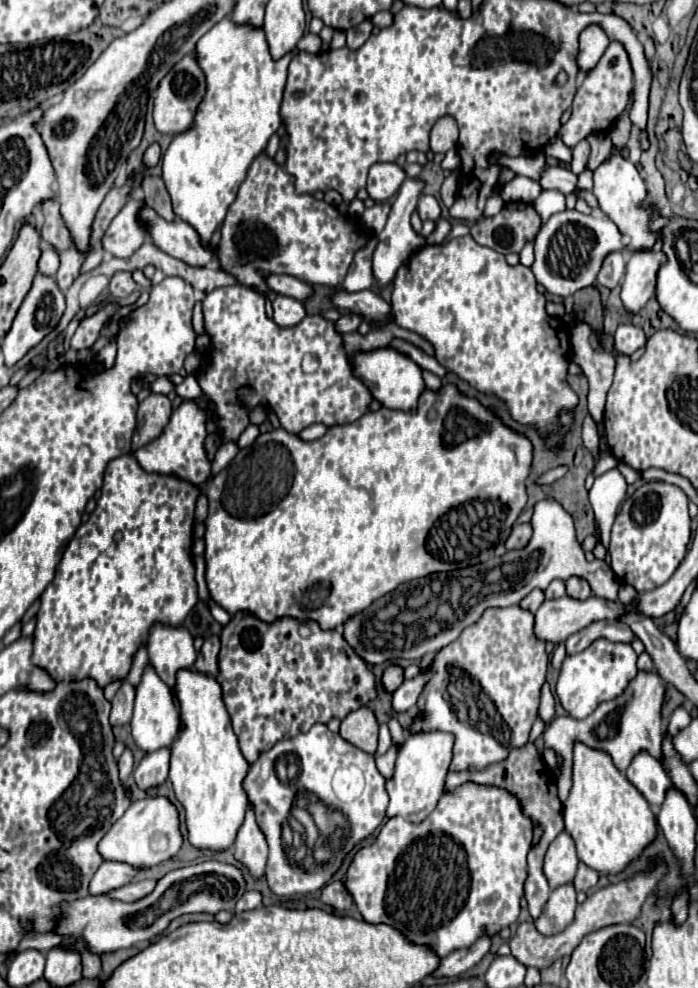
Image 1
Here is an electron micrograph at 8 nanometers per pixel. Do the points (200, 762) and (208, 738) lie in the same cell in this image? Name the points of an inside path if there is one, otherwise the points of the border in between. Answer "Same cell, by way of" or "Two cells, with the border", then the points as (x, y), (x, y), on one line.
Same cell, by way of (205, 766)

